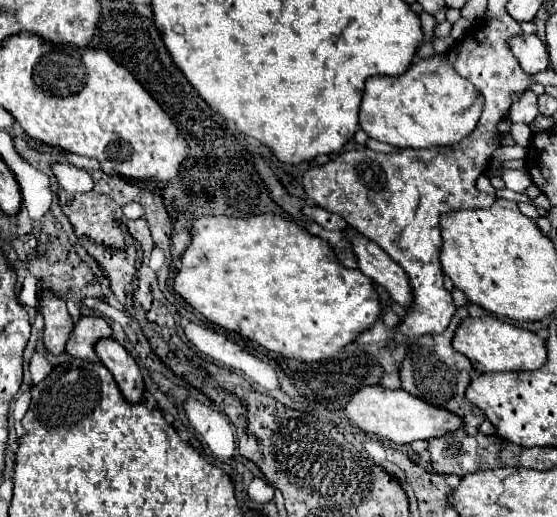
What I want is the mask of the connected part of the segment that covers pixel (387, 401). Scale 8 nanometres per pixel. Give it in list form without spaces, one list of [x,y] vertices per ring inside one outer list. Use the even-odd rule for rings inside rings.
[[[365,386],[357,390],[345,404],[345,414],[363,432],[375,434],[393,444],[429,440],[447,434],[449,430],[455,430],[461,424],[461,420],[455,414],[449,414],[447,410],[441,410],[437,406],[429,406],[427,402],[419,402],[419,398],[413,398],[405,390],[387,390],[381,386]]]

